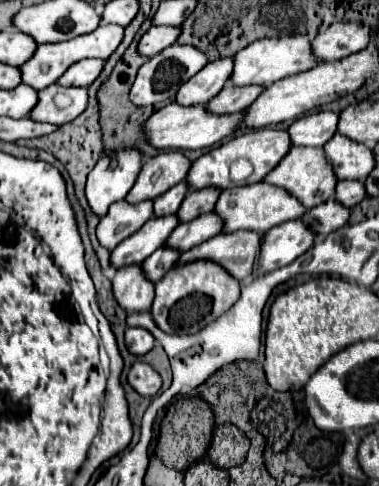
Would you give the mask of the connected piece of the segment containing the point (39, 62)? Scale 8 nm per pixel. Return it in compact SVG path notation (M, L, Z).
M100 22L100 26L86 34L86 36L76 36L74 40L66 40L62 44L40 44L38 52L34 54L34 58L30 58L26 64L22 64L22 82L26 82L28 86L32 86L34 90L44 90L52 84L56 84L56 80L76 62L84 60L84 58L110 58L112 52L118 48L118 44L124 38L124 28L118 24L108 24L108 22Z

